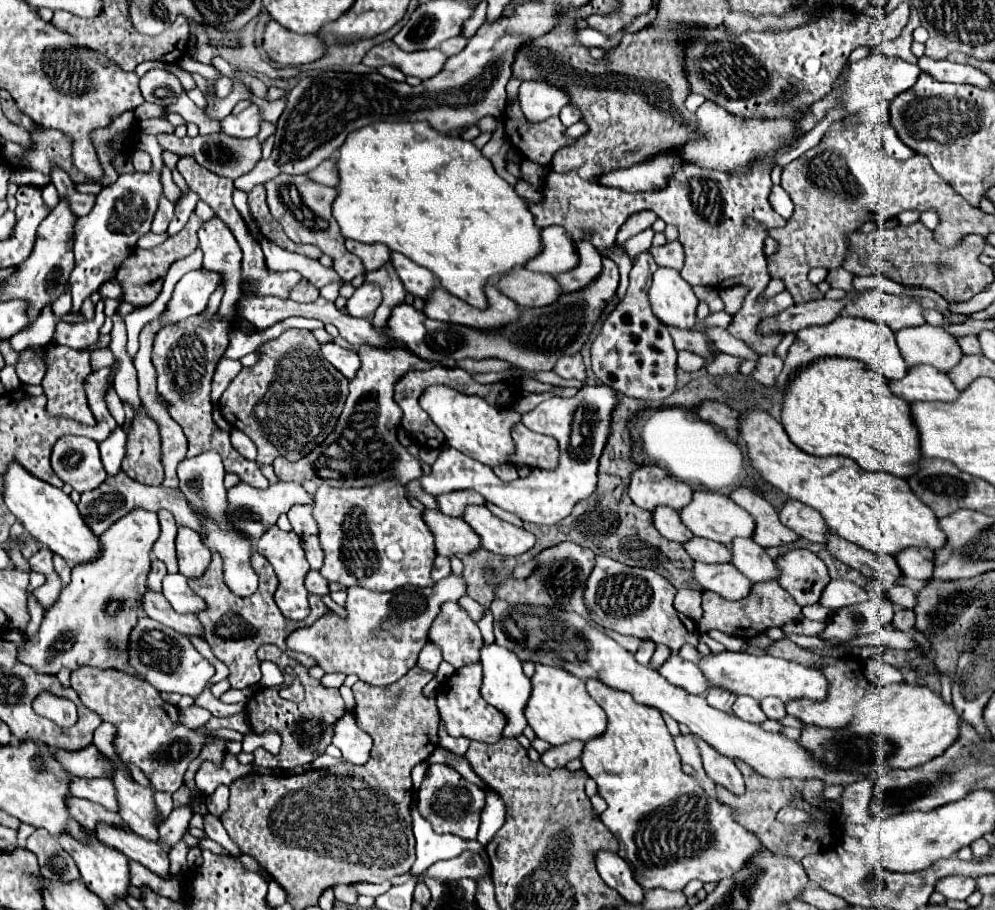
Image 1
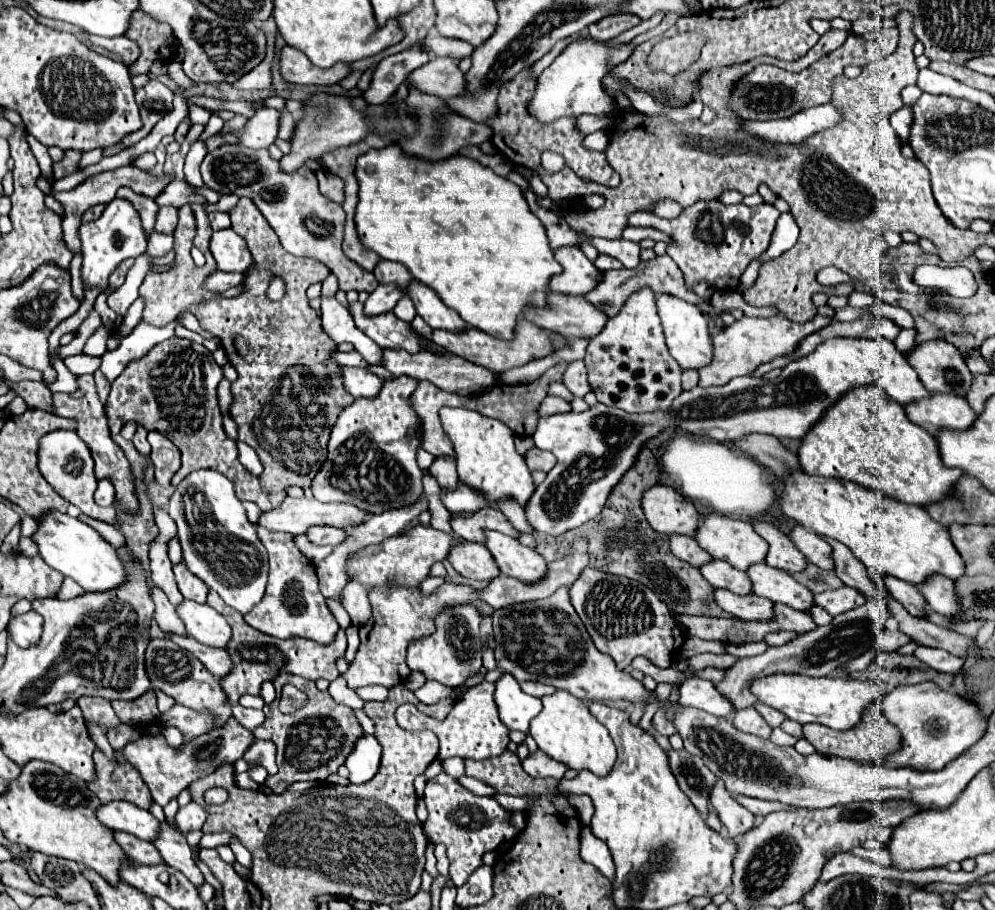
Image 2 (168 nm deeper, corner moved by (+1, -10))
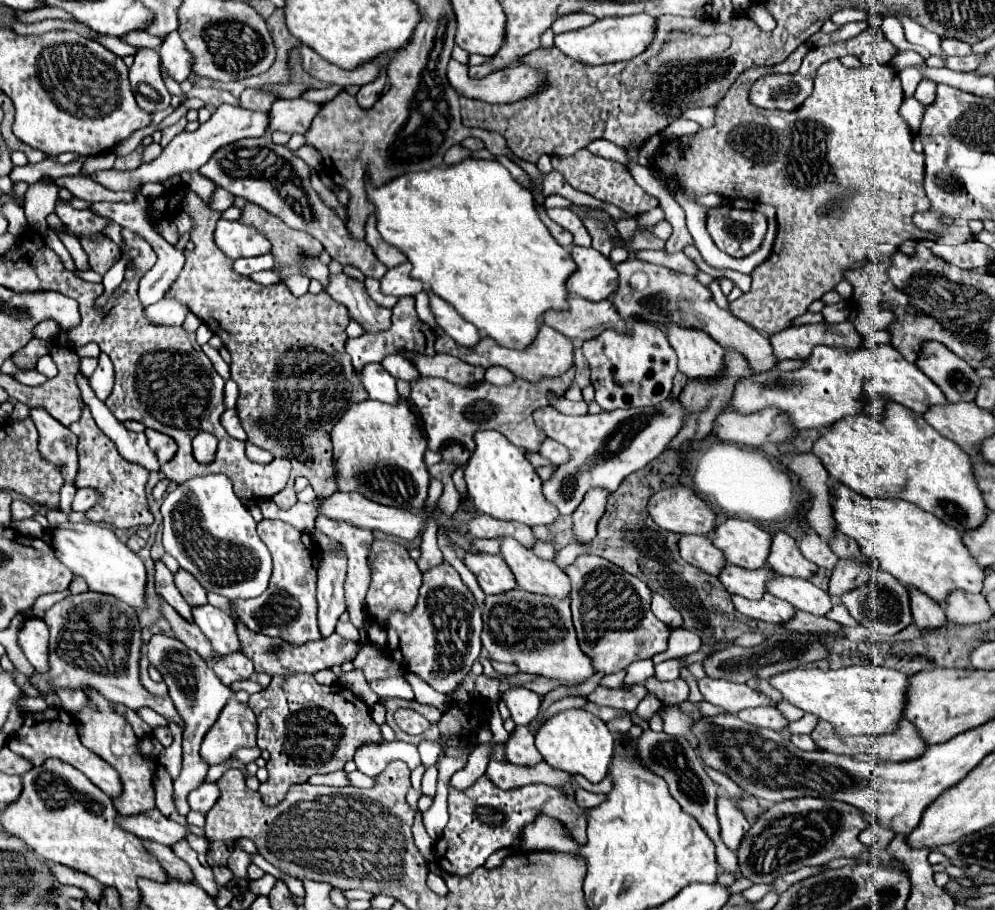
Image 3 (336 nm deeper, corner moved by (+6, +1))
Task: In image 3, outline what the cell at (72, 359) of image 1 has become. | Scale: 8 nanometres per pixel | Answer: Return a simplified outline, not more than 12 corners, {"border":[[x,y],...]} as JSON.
{"border":[[76,421],[76,487],[104,493],[90,521],[152,523],[148,471],[120,457],[94,421]]}

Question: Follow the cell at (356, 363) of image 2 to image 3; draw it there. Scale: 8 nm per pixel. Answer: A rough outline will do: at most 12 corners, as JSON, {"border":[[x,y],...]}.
{"border":[[400,297],[392,327],[348,339],[354,369],[384,355],[434,355],[434,333],[416,317],[414,297]]}

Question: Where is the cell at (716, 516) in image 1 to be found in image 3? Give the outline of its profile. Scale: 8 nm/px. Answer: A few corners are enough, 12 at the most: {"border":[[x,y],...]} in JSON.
{"border":[[728,517],[712,543],[728,563],[766,565],[772,537],[752,521]]}

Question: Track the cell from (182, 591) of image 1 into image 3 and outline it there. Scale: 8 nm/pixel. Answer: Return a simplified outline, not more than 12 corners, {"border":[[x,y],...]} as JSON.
{"border":[[212,605],[192,607],[216,653],[240,651],[234,621]]}

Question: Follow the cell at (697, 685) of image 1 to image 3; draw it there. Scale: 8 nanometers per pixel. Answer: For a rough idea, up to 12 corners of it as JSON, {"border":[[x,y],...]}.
{"border":[[704,677],[704,701],[738,713],[770,705],[744,683]]}

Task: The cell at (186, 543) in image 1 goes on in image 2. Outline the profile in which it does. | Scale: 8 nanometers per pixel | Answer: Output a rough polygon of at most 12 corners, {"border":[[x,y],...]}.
{"border":[[185,564],[173,568],[177,586],[187,600],[205,604],[203,580],[189,574]]}

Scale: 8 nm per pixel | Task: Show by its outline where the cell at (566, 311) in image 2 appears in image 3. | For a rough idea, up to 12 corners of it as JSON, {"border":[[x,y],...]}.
{"border":[[570,295],[566,311],[542,321],[586,341],[604,329],[626,331],[610,301]]}

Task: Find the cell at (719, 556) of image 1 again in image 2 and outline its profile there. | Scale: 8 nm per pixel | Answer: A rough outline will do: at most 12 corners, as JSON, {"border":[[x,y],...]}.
{"border":[[721,560],[701,574],[713,588],[739,596],[753,592],[749,576]]}

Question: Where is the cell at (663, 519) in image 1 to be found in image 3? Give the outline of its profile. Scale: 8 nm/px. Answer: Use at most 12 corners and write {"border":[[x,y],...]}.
{"border":[[682,535],[684,561],[718,575],[726,565],[708,537]]}

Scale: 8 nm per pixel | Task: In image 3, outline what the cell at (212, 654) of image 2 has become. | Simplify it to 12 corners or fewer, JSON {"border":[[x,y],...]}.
{"border":[[242,653],[218,655],[210,661],[224,685],[250,679],[252,661]]}

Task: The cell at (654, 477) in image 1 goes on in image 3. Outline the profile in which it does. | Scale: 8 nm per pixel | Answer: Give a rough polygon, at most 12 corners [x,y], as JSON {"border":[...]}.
{"border":[[664,487],[648,513],[666,531],[708,535],[716,515],[688,487]]}

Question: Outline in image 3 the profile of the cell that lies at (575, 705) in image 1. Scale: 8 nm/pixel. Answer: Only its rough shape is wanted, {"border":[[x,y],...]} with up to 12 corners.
{"border":[[584,709],[536,733],[548,765],[592,783],[606,777],[614,737]]}

